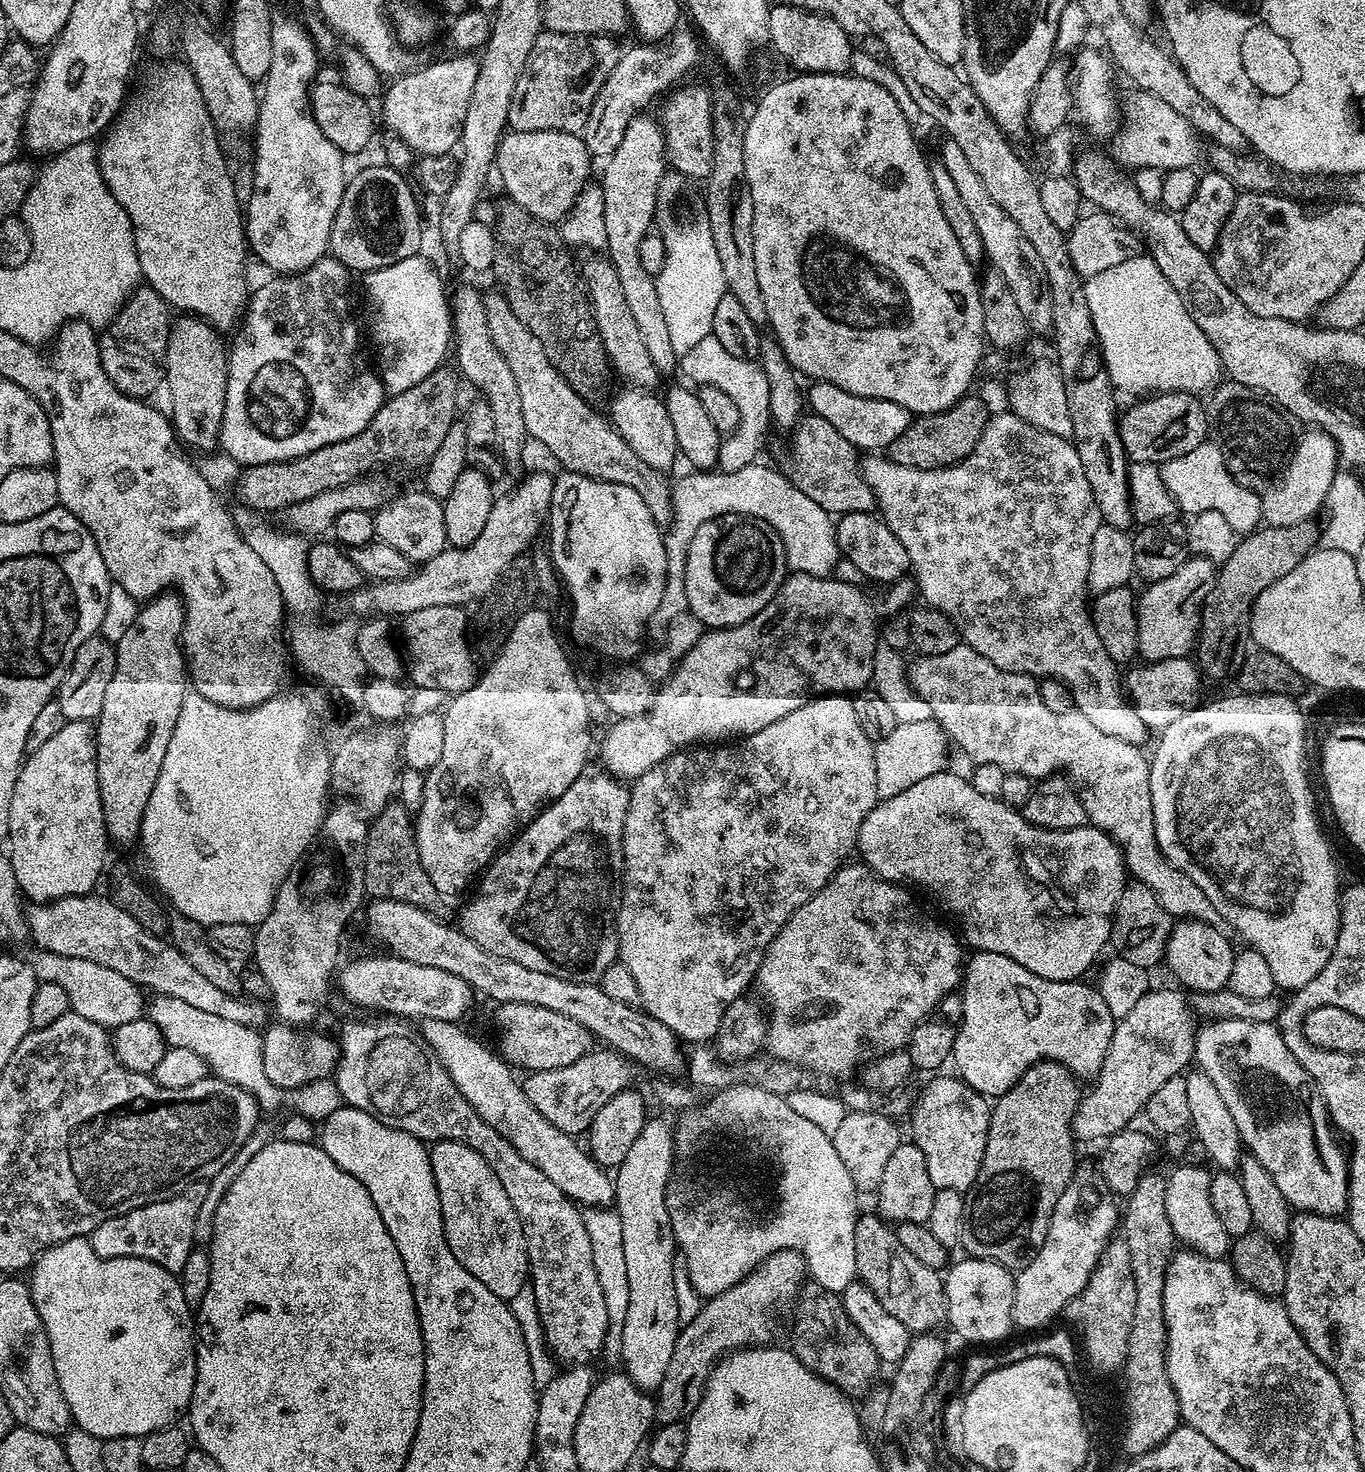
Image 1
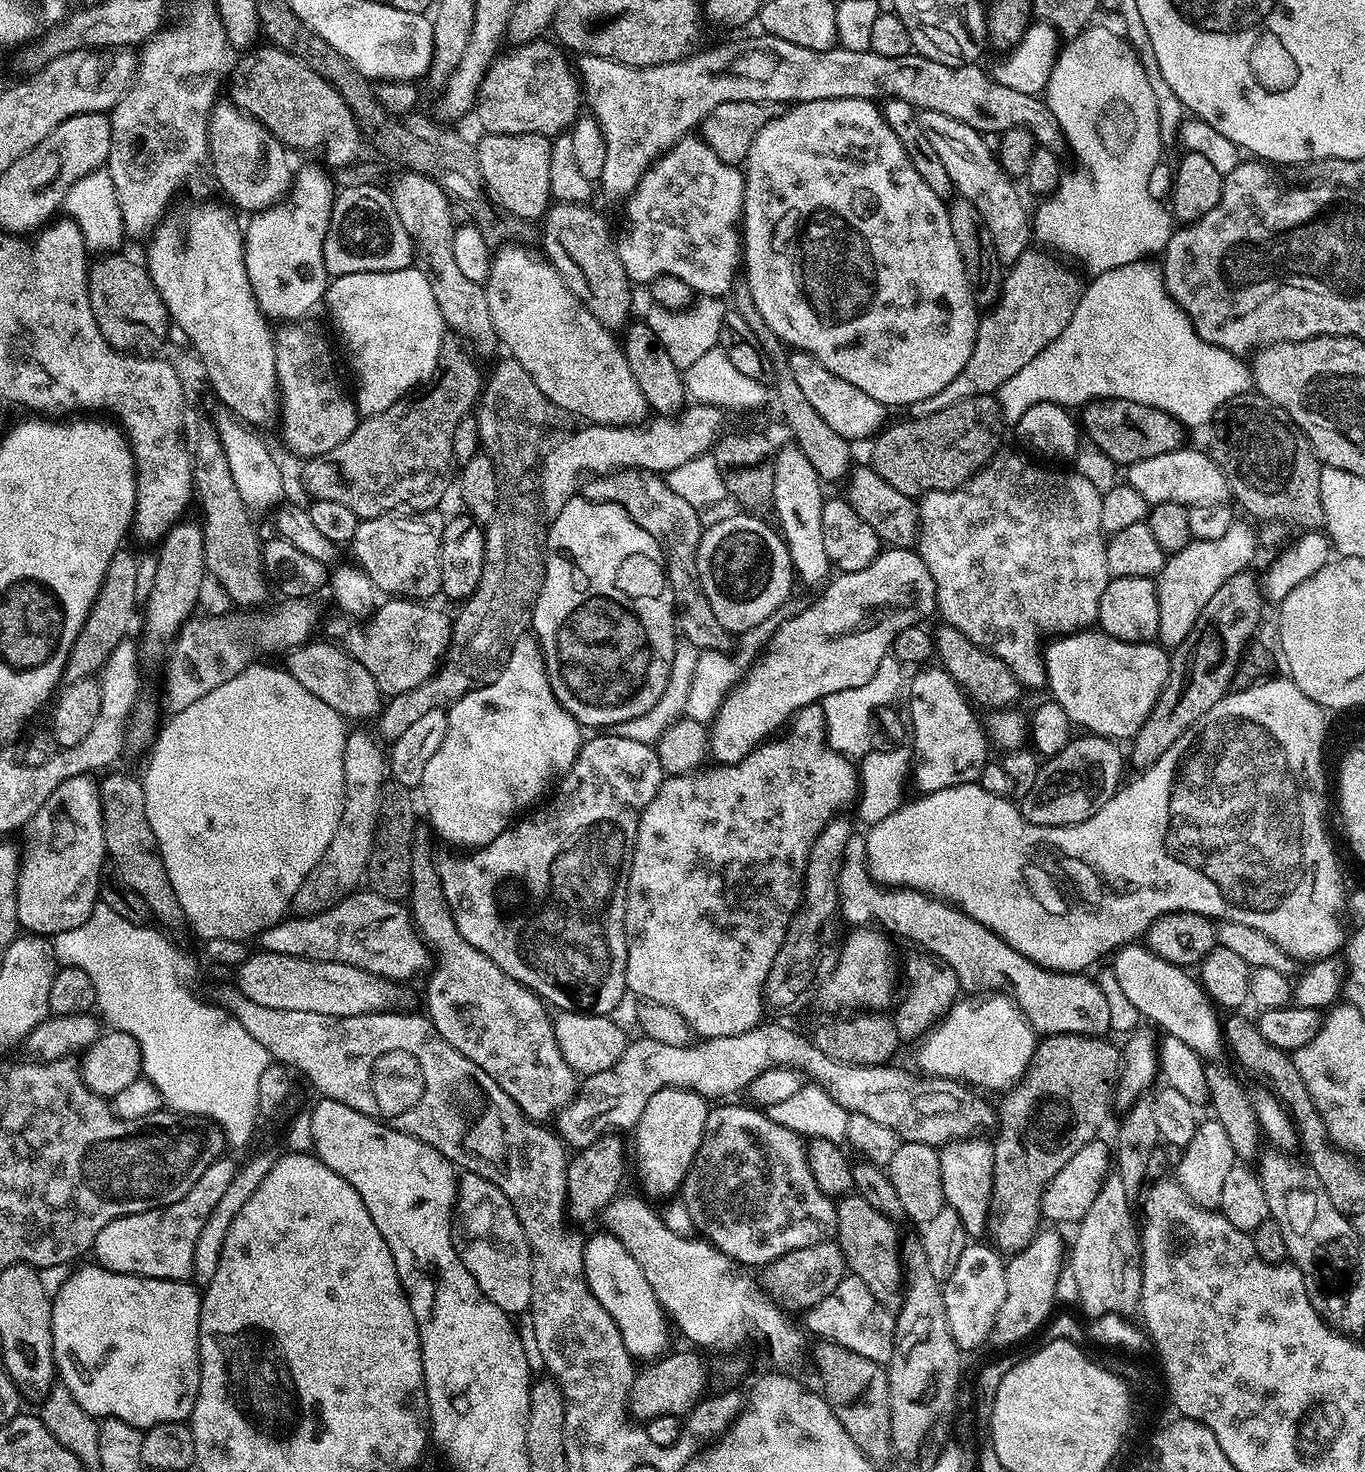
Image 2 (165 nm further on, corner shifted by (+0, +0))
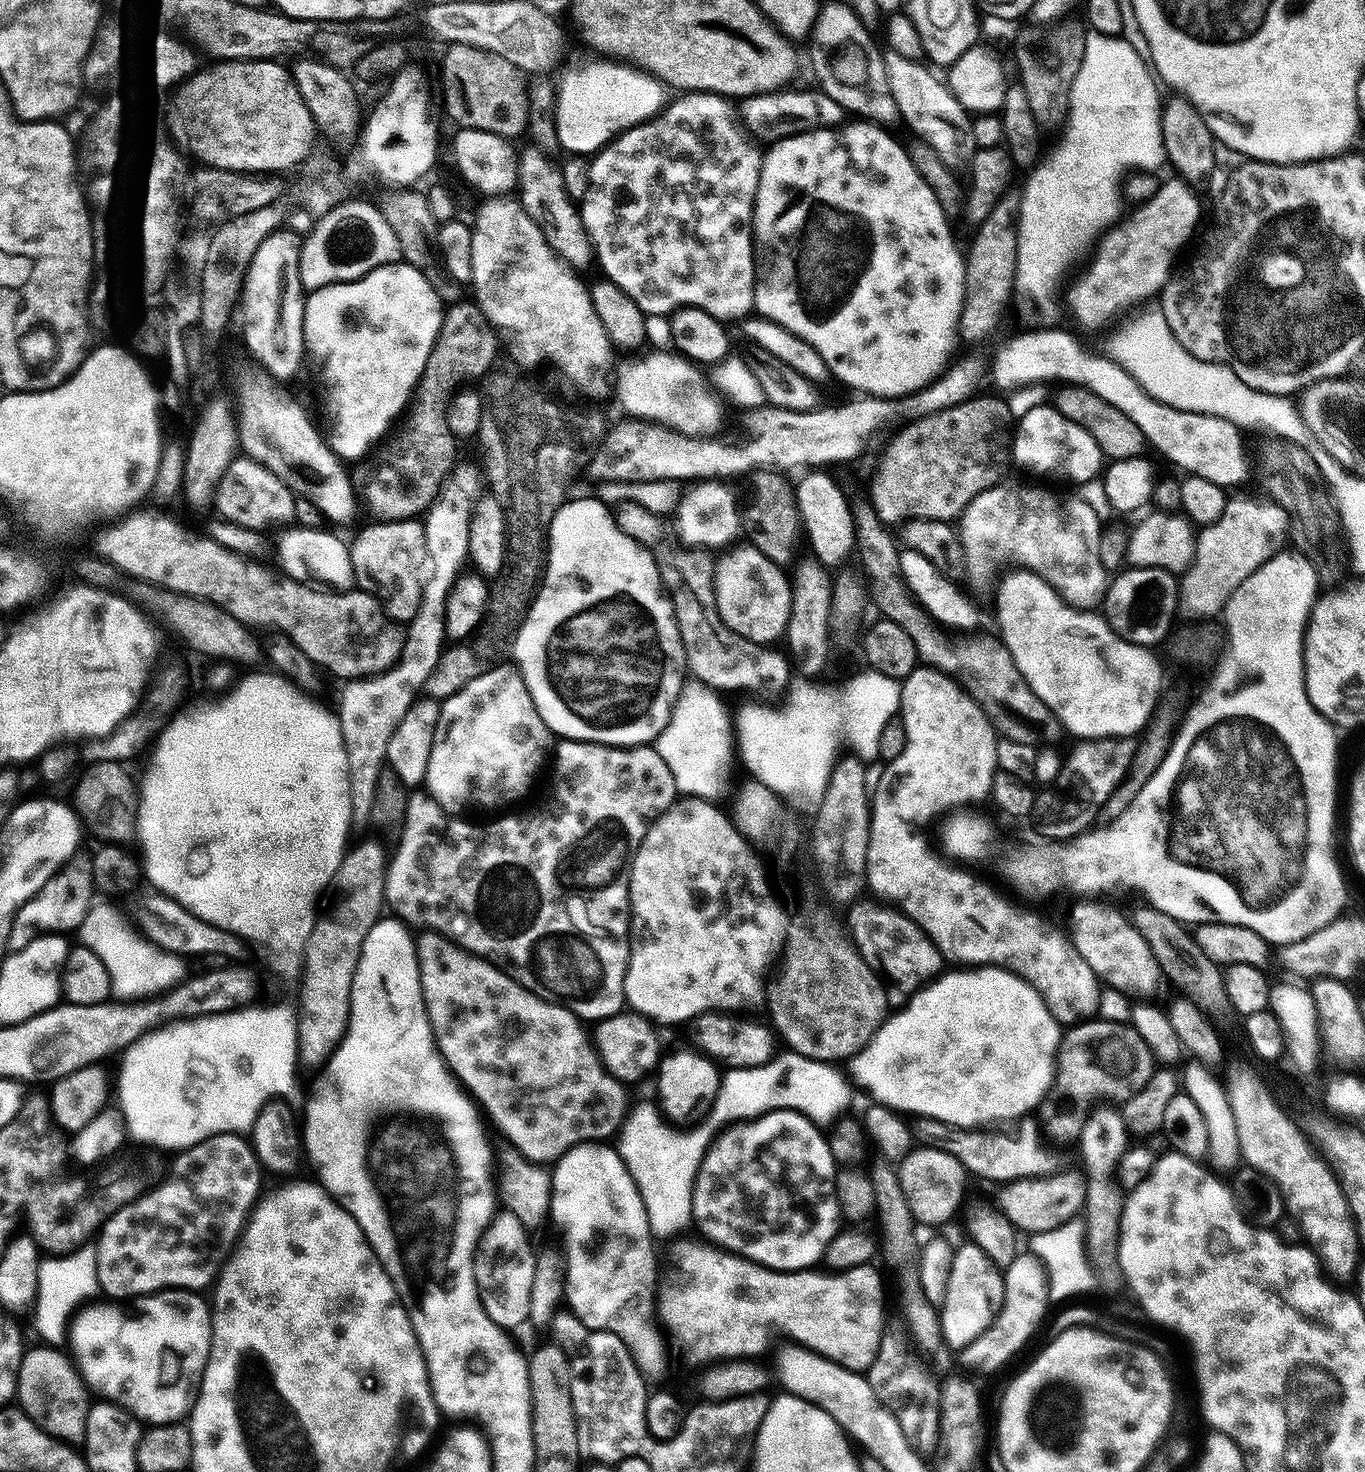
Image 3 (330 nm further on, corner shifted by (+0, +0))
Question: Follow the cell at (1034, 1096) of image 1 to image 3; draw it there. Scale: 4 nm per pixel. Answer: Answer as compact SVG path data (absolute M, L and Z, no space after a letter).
M1089 1018L1079 1024L1071 1025L1061 1035L1060 1049L1056 1051L1057 1073L1051 1090L1051 1095L1056 1096L1056 1104L1045 1103L1038 1112L1039 1119L1041 1121L1044 1119L1048 1123L1047 1135L1061 1136L1064 1140L1070 1139L1071 1136L1072 1139L1079 1137L1084 1117L1088 1115L1090 1105L1093 1103L1092 1096L1100 1096L1096 1098L1104 1102L1129 1100L1131 1096L1138 1094L1138 1090L1142 1090L1142 1086L1146 1086L1146 1082L1150 1082L1150 1074L1154 1074L1157 1067L1156 1055L1150 1050L1150 1046L1146 1046L1142 1034L1138 1034L1138 1030L1134 1030L1131 1023Z

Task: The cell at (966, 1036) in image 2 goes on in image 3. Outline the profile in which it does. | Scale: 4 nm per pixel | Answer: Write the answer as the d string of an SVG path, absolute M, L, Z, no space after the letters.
M964 966L959 970L952 971L956 972L945 971L937 976L935 980L925 984L919 992L913 992L908 997L907 1004L897 1007L885 1019L884 1025L876 1031L874 1038L870 1038L867 1046L857 1056L852 1057L850 1076L855 1087L857 1089L865 1088L872 1095L871 1099L875 1103L884 1104L887 1108L892 1108L898 1113L909 1114L908 1112L913 1112L916 1118L936 1120L939 1124L948 1124L952 1128L984 1130L989 1126L1004 1126L1007 1120L1016 1122L1029 1114L1035 1113L1045 1103L1046 1097L1052 1090L1054 1077L1057 1073L1056 1051L1060 1049L1062 1025L1050 1014L1043 998L1026 981L1004 968Z

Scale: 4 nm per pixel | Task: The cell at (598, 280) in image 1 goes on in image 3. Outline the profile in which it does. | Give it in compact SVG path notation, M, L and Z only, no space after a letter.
M539 146L529 147L524 149L521 147L516 157L518 162L516 188L519 202L526 210L526 214L530 214L532 221L540 227L546 242L557 256L573 270L581 270L580 268L586 267L588 263L593 263L592 239L588 237L588 231L574 201L566 194L564 169L548 157L551 155L545 149Z

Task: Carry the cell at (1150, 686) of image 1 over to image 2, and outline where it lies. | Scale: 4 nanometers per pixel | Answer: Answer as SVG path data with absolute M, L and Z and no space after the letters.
M1099 630L1070 632L1047 641L1044 653L1044 678L1051 699L1055 700L1077 729L1088 728L1094 736L1107 736L1117 742L1127 741L1146 722L1158 694L1168 677L1169 653L1159 643L1122 642Z

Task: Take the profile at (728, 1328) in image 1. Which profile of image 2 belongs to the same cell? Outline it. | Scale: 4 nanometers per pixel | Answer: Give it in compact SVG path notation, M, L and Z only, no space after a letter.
M831 1239L821 1240L802 1250L790 1250L782 1258L770 1262L764 1269L762 1288L771 1299L779 1302L785 1309L813 1308L826 1294L830 1294L842 1282L846 1275L844 1255L839 1244Z

